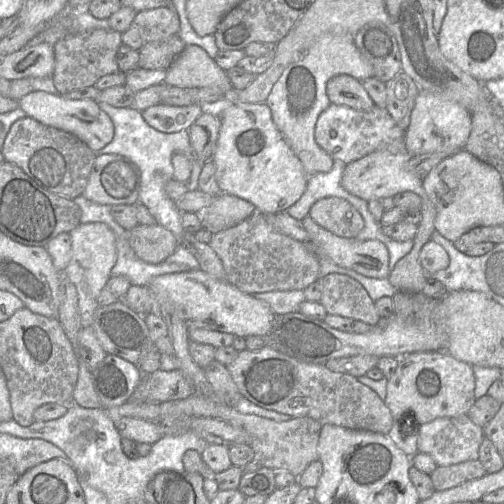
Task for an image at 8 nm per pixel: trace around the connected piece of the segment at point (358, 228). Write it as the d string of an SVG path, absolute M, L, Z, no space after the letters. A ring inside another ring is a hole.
M340 197L319 199L312 205L309 216L321 227L343 238L356 238L365 226L361 213Z

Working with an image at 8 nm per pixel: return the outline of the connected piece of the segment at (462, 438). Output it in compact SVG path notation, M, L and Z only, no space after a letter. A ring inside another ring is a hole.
M469 416L442 417L419 426L418 452L429 455L435 463L450 466L479 458L479 448L485 438L483 428L474 424Z

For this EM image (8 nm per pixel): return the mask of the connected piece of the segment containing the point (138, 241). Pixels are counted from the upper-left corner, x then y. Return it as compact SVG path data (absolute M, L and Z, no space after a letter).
M138 224L129 230L128 240L136 256L151 264L165 261L179 244L173 233L159 224Z

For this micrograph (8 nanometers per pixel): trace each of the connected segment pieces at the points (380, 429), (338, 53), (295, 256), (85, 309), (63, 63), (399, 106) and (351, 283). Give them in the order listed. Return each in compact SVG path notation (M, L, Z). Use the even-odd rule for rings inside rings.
M264 345L258 351L247 349L239 351L236 359L227 368L239 392L249 401L264 409L287 414L291 418L309 417L321 425L331 424L351 430L365 430L383 435L388 435L392 428L391 412L376 392L359 382L354 376L333 372L324 364L302 362Z
M323 34L301 54L299 60L285 69L265 102L275 126L300 160L308 177L319 172L327 173L334 166L335 160L315 141L315 126L321 112L331 104L326 93L327 82L340 74L362 81L373 77L374 70L357 49L353 35Z
M261 212L214 233L209 245L222 261L226 282L247 294L304 290L320 278L320 260L313 247L274 229Z
M90 222L78 225L70 232L70 236L72 255L63 273L76 287L81 326L90 326L99 307L98 296L111 278L111 270L117 260L116 235L107 224Z
M96 29L75 35L66 35L54 46L55 68L52 80L57 93L68 92L94 86L103 76L119 72L116 53L122 44L122 33L114 30Z
M404 71L386 82L386 109L404 131L409 126L411 112L420 90L415 81Z
M331 273L321 277L321 282L319 302L328 314L359 320L371 326L376 326L382 320L375 302L357 280L348 275Z

